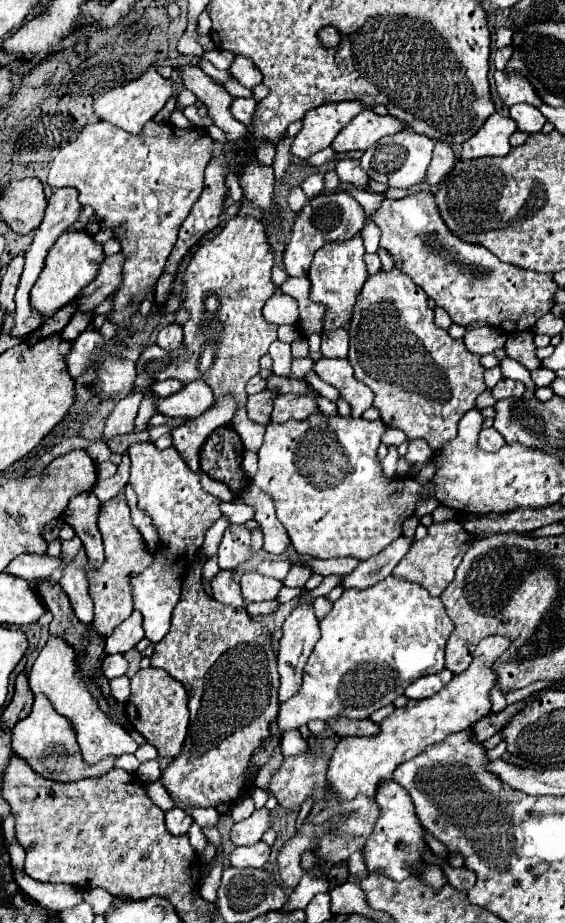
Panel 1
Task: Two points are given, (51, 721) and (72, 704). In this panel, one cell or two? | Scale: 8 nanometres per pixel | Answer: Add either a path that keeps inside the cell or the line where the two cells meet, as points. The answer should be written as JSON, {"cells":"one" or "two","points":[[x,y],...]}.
{"cells":"two","points":[[35,695],[45,694],[54,705],[56,712],[71,720],[72,726],[76,729],[76,738],[78,739],[82,756],[88,762]]}

